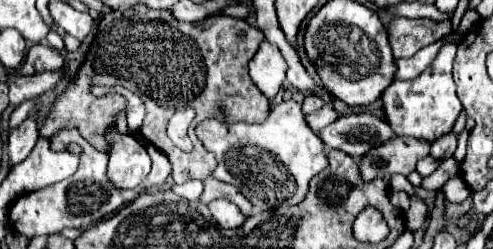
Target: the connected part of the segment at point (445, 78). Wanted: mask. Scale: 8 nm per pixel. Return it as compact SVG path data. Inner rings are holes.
M444 45L432 65L414 81L394 81L382 95L386 121L396 135L408 135L434 143L438 137L452 131L462 107L458 105L458 95L452 79L452 63L456 55L456 45Z

